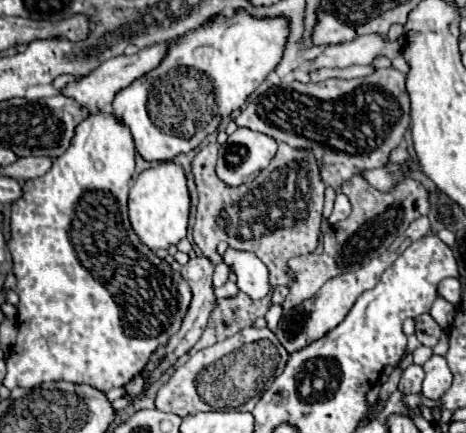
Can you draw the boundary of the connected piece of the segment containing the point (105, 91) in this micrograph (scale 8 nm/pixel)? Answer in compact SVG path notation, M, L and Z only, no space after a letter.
M156 43L152 47L146 47L146 49L140 49L136 55L132 57L126 57L126 55L120 55L120 57L114 57L114 59L108 59L106 63L98 65L90 75L84 75L82 79L78 81L72 81L68 83L66 87L62 87L62 95L74 99L76 103L80 103L82 107L86 107L89 112L96 113L96 111L102 111L102 113L112 113L112 102L114 100L114 95L128 87L134 79L150 73L160 61L162 57L166 55L168 51L168 43Z

